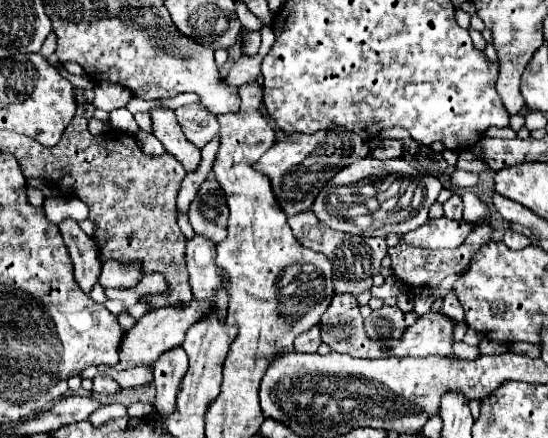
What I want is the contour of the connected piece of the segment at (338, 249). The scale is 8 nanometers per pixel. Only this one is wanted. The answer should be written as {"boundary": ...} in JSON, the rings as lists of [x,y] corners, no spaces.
{"boundary":[[[298,213],[294,217],[288,217],[288,225],[294,231],[294,237],[298,243],[306,245],[308,249],[324,253],[334,269],[334,293],[350,293],[350,295],[360,295],[362,291],[372,287],[372,277],[380,271],[380,261],[386,255],[386,239],[376,239],[376,237],[354,237],[352,233],[338,233],[330,229],[328,225],[322,225],[314,213]]]}

